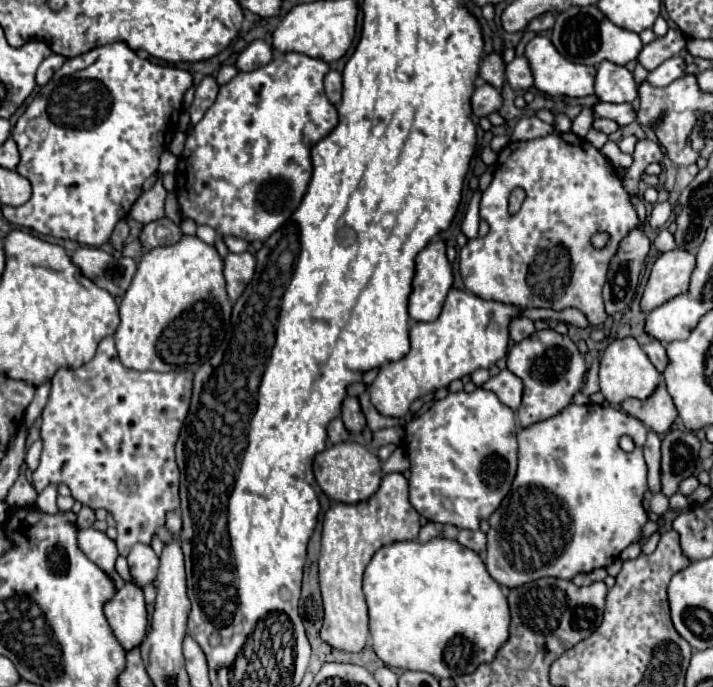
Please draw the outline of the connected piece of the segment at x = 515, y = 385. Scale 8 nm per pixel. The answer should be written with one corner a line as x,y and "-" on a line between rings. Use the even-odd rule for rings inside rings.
502,370
498,376
492,376
488,382
482,384
482,388
494,392
500,398
500,402
512,410
516,410
520,406
522,380
518,380
518,376
514,376
508,370

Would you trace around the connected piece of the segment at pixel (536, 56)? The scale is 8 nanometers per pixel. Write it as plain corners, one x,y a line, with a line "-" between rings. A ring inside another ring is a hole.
536,36
526,46
526,58
530,62
532,74
534,74
534,86
548,94
548,96
572,96
572,98
584,98
594,94
595,76
597,70
593,66
576,64
566,60
562,54
556,52
556,48
550,44
546,36

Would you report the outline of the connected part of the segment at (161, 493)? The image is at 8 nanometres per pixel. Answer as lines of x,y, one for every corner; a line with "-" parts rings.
106,336
96,356
76,368
58,370
52,378
50,398
42,412
42,456
40,466
32,474
32,486
42,492
50,484
66,484
72,498
92,510
104,508
112,514
118,530
116,546
122,556
138,542
150,544
158,528
166,524
166,514
180,508
178,484
180,474
174,462
174,444
188,412
192,392
192,372
136,372
120,364
114,338

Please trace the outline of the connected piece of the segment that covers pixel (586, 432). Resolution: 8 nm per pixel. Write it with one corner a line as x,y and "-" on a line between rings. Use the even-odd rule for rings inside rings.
570,404
566,406
562,412
558,412
556,416
548,418
548,420
542,420
542,422
536,422
528,428
520,428
518,430
518,474
514,478
514,484
512,484
512,490
510,490
510,504
508,506
500,506
492,516
490,516
490,530
488,530
488,554
486,554
486,568
490,572
490,576
506,586
506,588
518,588
530,580
538,580
538,578
548,578
548,576
554,576
554,578
566,578
566,580
572,580
578,572
584,572
584,570
592,570
592,568
600,568
600,566
610,566
618,556
620,552
630,546
632,542
640,542
642,538
642,528
644,524
648,522
648,514
642,506
642,500
644,500
644,494
648,490
646,486
646,464
644,464
644,458
642,458
642,446
644,446
644,440
646,440
646,434
648,434
648,428
632,418
630,414
614,408
614,406
606,406
606,404
586,404
586,406
578,406
578,404
-
628,434
634,444
636,444
636,450
634,452
624,452
620,450
618,446
618,440
620,436

